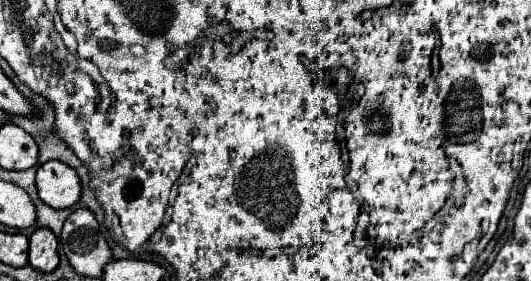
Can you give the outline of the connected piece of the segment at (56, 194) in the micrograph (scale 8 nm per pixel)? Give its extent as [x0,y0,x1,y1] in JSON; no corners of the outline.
[35,160,79,208]

